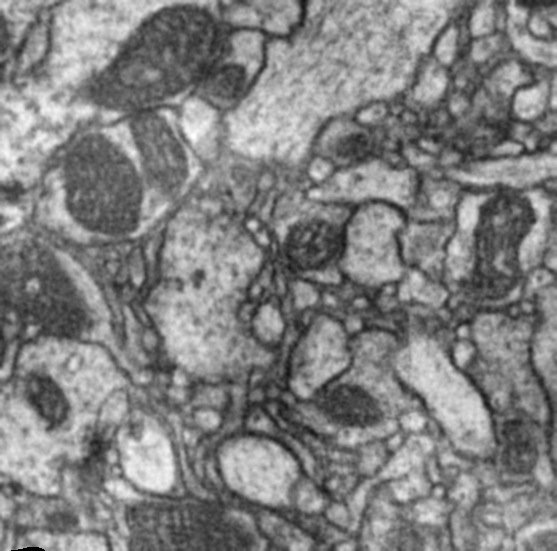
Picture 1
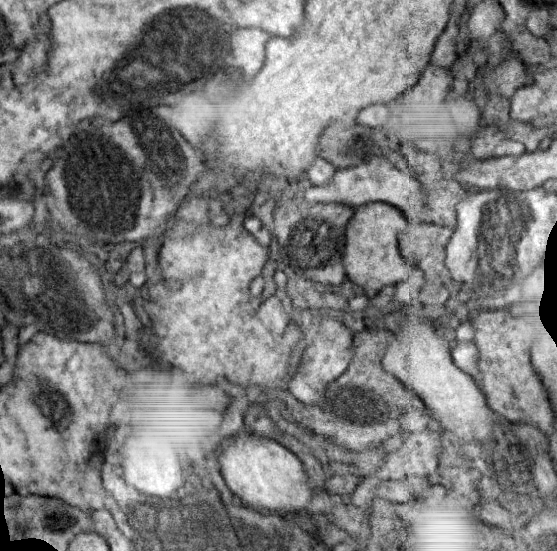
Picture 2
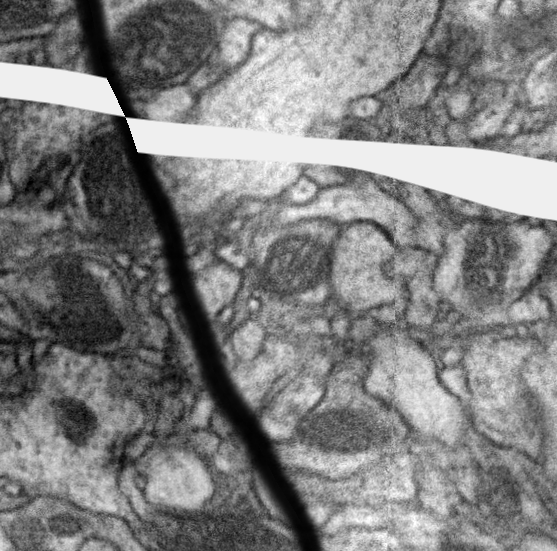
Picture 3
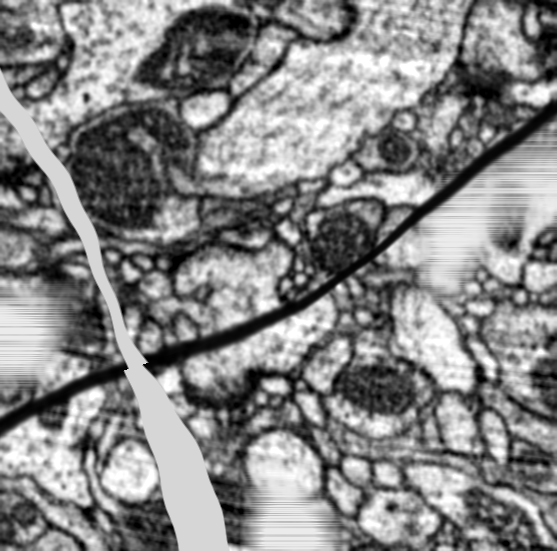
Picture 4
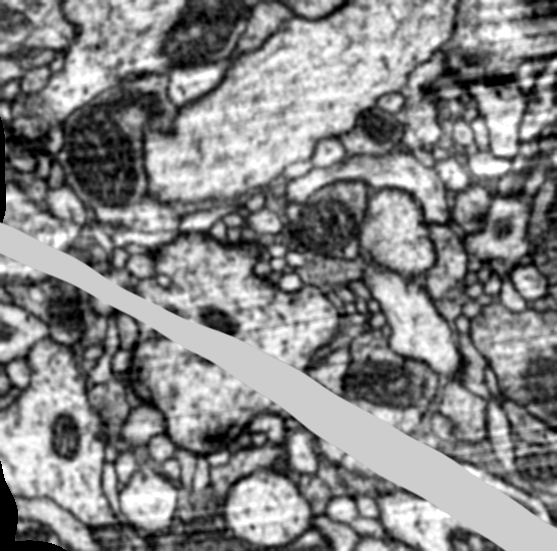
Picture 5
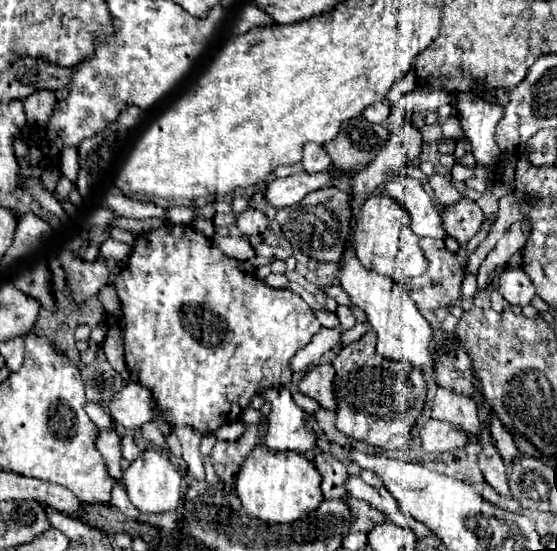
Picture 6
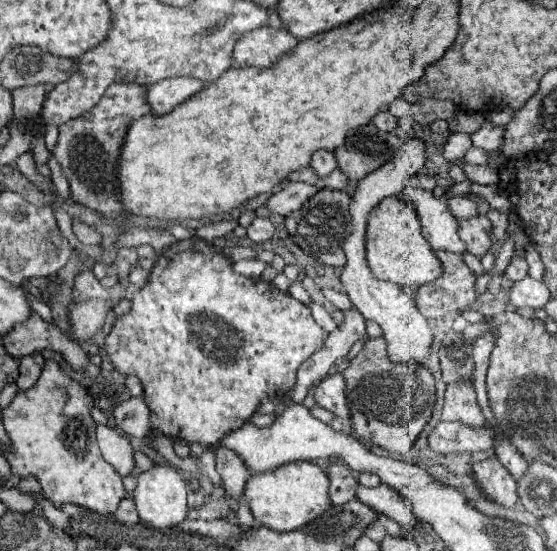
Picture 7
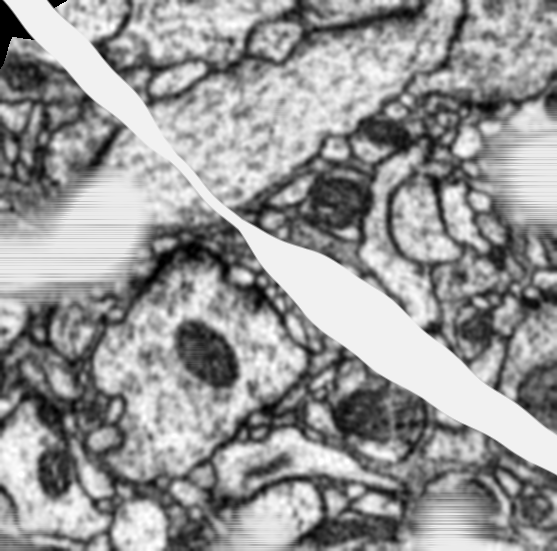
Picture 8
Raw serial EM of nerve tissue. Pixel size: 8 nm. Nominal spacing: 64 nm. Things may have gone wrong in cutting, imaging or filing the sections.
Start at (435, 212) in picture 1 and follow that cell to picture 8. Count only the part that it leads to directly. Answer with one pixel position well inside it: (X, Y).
(491, 229)

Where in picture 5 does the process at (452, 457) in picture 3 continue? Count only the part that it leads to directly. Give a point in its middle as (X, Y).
(500, 437)

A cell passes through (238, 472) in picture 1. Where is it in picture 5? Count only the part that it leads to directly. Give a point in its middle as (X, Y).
(265, 510)

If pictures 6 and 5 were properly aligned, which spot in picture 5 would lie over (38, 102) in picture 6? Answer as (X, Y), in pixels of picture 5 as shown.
(33, 81)

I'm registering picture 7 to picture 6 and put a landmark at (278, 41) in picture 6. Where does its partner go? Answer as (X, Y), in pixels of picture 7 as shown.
(295, 57)

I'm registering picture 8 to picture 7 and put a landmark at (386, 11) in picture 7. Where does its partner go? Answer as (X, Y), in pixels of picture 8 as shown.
(393, 3)

